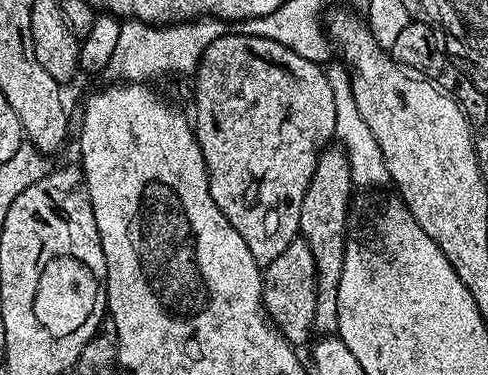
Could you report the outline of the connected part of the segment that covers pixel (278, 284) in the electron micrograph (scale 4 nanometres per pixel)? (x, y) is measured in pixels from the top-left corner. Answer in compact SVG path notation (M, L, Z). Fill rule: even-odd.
M303 240L292 242L290 248L286 248L286 252L282 252L282 256L278 256L278 260L263 267L262 273L264 276L264 311L268 313L268 318L272 321L272 325L280 331L280 335L292 343L293 347L300 348L300 345L314 334L312 325L314 324L314 304L316 303L316 269L310 248Z

